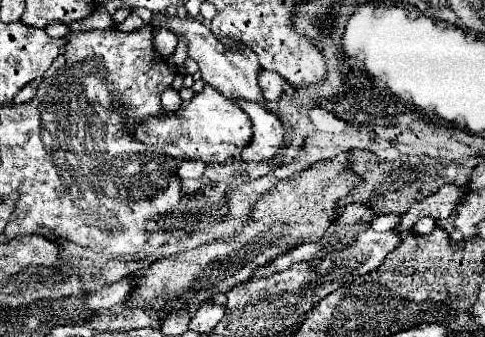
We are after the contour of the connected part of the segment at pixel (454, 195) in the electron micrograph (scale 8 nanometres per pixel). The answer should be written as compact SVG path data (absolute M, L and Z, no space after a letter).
M449 184L449 186L439 188L435 194L411 204L411 208L403 214L403 218L399 220L395 230L405 232L423 216L429 216L429 218L435 218L435 220L451 216L451 212L455 210L455 204L459 204L459 200L465 194L467 194L467 190L461 188L461 186L451 186Z

